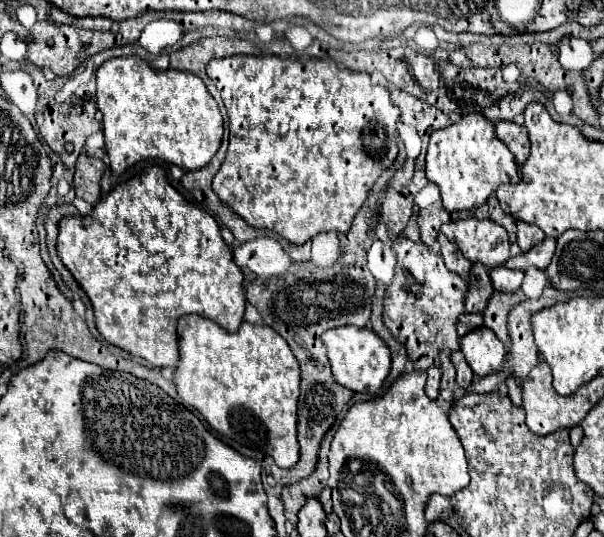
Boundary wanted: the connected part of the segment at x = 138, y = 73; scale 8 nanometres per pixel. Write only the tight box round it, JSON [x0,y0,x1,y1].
[96,56,222,176]

